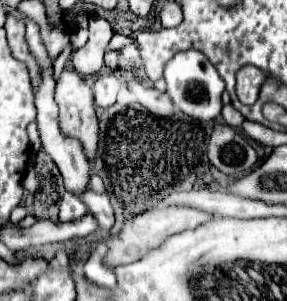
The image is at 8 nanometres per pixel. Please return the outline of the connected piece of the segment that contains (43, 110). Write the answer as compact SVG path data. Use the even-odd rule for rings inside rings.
M23 19L23 21L25 21L25 25L27 25L27 35L25 35L25 39L27 39L27 43L29 43L29 49L33 51L33 55L37 57L37 61L39 61L39 65L41 65L41 69L43 69L43 73L41 73L41 87L39 87L39 91L37 91L37 95L35 95L37 125L39 125L43 149L45 149L45 153L49 153L51 159L57 163L57 167L59 167L59 171L61 171L61 175L63 175L63 181L65 181L65 189L71 191L73 195L81 197L81 195L89 189L91 165L89 165L89 161L87 161L87 157L85 157L85 153L83 153L81 143L79 143L77 139L63 137L61 131L59 131L59 123L57 123L59 107L57 107L57 103L55 103L55 99L53 99L53 91L55 91L55 81L53 81L53 77L51 77L53 65L51 65L51 61L49 61L49 57L47 57L47 53L45 53L45 45L43 45L43 41L41 41L39 27L37 27L33 21L29 21L29 19Z

